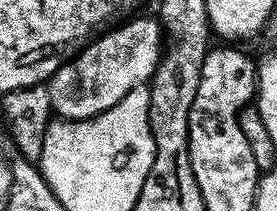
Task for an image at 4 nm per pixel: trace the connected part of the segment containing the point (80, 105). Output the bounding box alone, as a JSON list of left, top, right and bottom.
[48,18,164,119]

